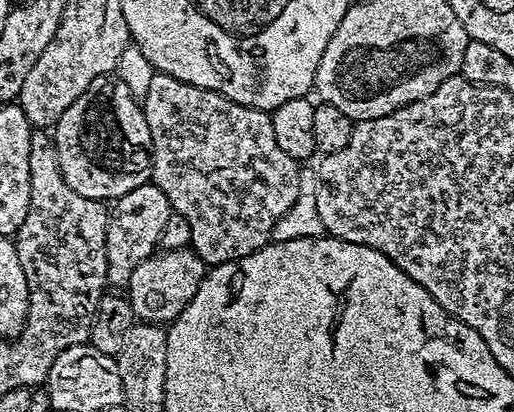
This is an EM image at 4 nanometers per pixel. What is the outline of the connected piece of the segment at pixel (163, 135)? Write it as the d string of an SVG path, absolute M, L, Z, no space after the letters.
M154 73L148 92L142 99L142 111L148 120L148 132L152 132L152 168L150 177L154 185L168 196L168 204L173 213L184 216L188 220L188 226L192 228L190 246L200 256L200 260L206 262L207 267L219 266L225 262L235 262L252 252L256 252L261 246L271 241L272 228L296 204L296 196L300 192L300 162L299 159L288 156L288 152L282 151L280 144L276 144L276 132L272 132L272 120L265 110L257 110L244 104L236 104L228 100L220 92L212 92L208 88L200 88L196 84L188 84L184 80L176 80L176 76Z

